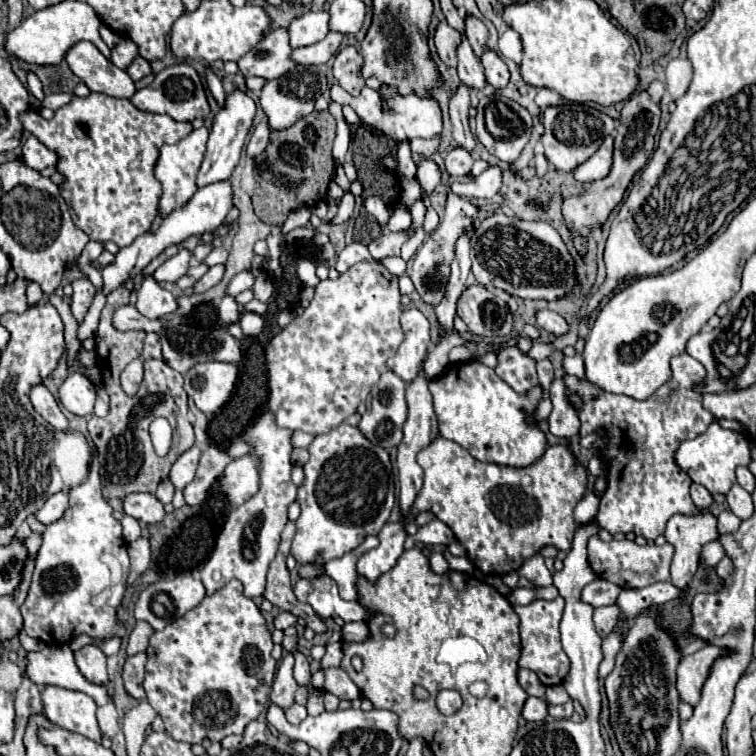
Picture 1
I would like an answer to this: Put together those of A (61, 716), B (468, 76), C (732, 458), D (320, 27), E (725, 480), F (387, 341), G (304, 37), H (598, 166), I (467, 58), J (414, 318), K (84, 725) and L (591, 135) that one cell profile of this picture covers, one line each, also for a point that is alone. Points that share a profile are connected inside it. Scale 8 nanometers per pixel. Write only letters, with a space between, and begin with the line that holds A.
A K
B I
C E
D G
F
H
J
L

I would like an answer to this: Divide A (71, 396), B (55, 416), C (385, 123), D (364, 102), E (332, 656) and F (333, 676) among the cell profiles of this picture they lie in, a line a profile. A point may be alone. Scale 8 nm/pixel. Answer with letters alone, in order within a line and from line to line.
A
B
C D
E
F

